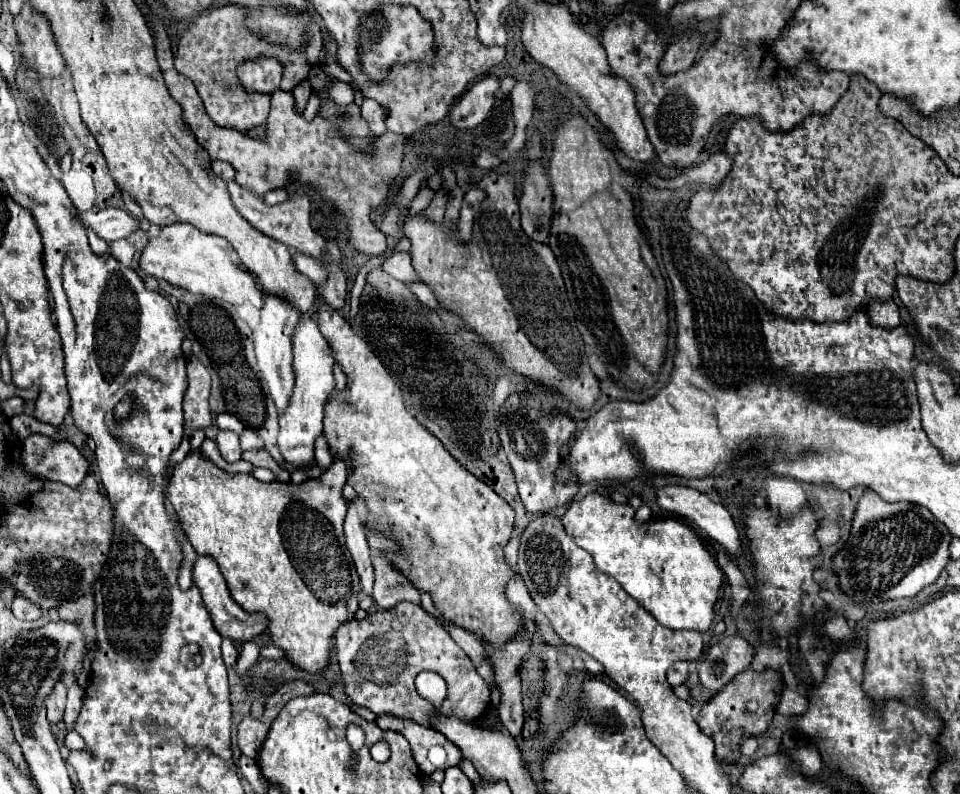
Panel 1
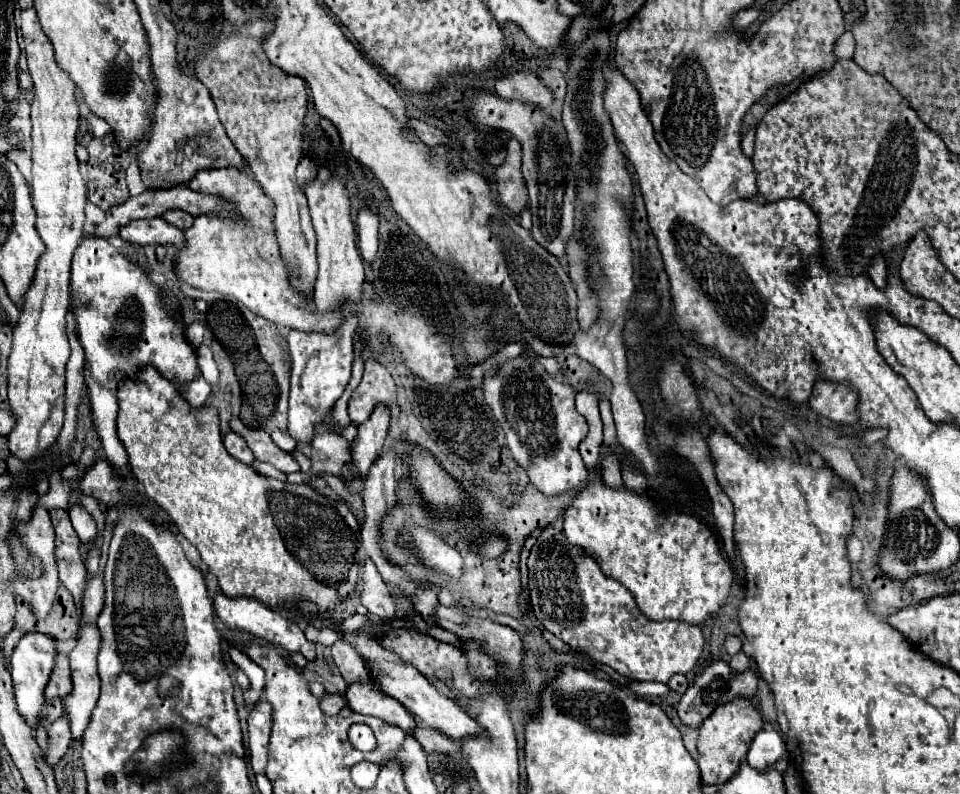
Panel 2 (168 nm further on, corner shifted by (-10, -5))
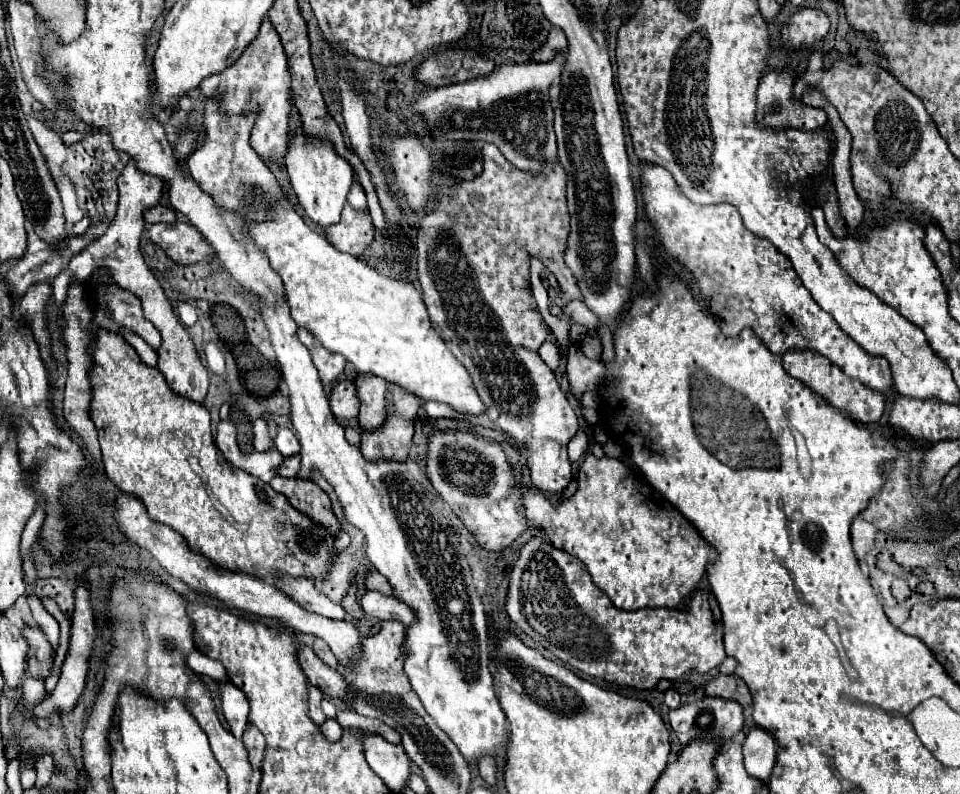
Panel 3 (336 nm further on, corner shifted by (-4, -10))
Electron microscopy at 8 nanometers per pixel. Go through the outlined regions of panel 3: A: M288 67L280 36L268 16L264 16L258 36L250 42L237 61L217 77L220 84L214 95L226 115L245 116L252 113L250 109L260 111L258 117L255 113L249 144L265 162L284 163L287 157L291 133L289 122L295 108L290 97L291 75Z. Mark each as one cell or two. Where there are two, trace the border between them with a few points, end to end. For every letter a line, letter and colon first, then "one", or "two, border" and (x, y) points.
A: one

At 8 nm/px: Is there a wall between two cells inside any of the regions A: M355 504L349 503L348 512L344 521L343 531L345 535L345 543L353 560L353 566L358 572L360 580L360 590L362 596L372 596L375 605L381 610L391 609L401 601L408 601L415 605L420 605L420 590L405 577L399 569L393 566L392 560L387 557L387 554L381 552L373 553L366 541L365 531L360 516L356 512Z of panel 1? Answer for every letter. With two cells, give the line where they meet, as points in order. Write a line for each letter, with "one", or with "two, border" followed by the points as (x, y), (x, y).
A: two, border (372, 552), (370, 554), (370, 561), (374, 572), (372, 595)

